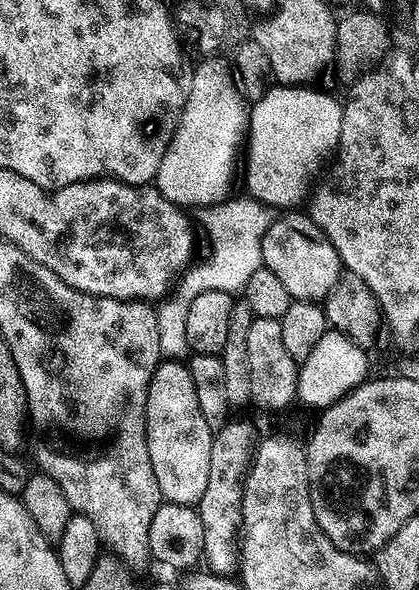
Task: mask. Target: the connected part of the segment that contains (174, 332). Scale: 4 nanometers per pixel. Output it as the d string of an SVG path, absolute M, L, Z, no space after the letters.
M229 198L222 204L199 209L200 224L204 227L209 242L212 243L212 253L209 254L208 260L202 261L201 264L193 263L179 277L171 295L159 301L160 309L158 307L155 309L154 319L158 326L158 342L160 351L165 357L184 358L189 355L190 349L186 342L186 310L190 310L190 302L194 302L198 294L206 294L206 290L239 293L250 278L250 274L254 274L254 270L261 268L264 263L262 238L272 225L274 216L259 200L243 199Z

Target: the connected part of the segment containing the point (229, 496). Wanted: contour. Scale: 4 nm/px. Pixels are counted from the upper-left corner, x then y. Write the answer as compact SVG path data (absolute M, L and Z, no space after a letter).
M229 418L219 432L215 433L210 446L210 479L206 481L206 494L202 494L198 505L198 511L202 518L202 524L208 524L212 532L208 532L208 551L203 554L207 567L217 574L232 574L237 571L240 563L240 541L238 533L242 528L242 500L236 500L236 496L244 493L244 479L248 477L248 468L252 464L252 454L258 443L256 428L248 420L236 420Z

